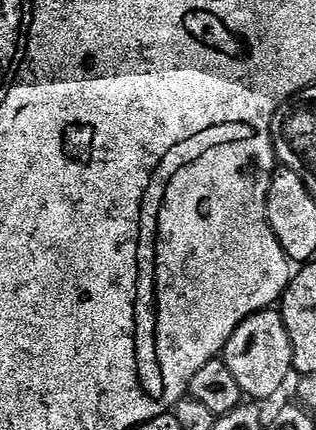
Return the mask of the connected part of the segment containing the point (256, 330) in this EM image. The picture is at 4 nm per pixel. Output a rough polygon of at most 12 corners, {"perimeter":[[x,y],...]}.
{"perimeter":[[276,309],[242,320],[222,352],[252,401],[283,389],[292,342]]}

